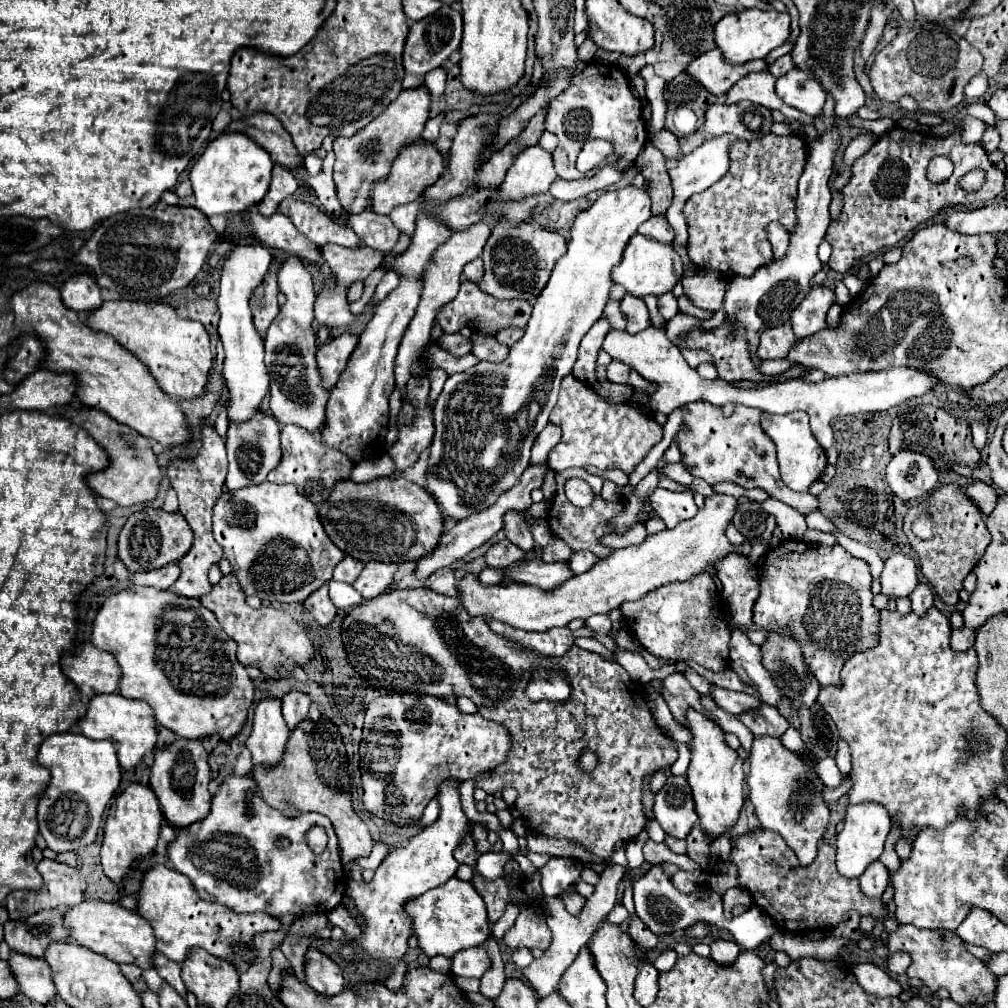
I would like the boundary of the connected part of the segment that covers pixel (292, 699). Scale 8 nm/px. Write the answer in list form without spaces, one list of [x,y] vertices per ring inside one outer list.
[[[288,691],[282,699],[282,715],[290,729],[294,729],[302,719],[308,717],[310,697],[302,691]]]

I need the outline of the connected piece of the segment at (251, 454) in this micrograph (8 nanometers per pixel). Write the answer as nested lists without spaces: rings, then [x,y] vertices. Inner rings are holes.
[[[258,411],[252,423],[230,423],[228,425],[228,433],[226,433],[226,451],[228,451],[228,463],[230,463],[228,477],[226,477],[228,489],[236,491],[242,487],[266,481],[266,475],[280,461],[278,437],[280,437],[280,425],[276,423],[276,419],[272,419],[272,415],[264,411]]]

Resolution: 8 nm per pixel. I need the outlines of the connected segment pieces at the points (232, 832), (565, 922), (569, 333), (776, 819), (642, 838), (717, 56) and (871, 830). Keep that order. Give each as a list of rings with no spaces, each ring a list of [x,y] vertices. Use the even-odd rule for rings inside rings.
[[[228,775],[228,777],[224,779],[224,783],[220,785],[218,793],[212,797],[212,809],[210,809],[208,817],[202,819],[202,821],[198,821],[198,823],[194,823],[194,825],[178,827],[178,829],[176,829],[174,841],[168,845],[168,859],[170,859],[170,863],[174,865],[176,871],[180,871],[182,875],[186,875],[186,877],[192,881],[194,889],[198,891],[198,895],[200,895],[204,901],[216,901],[216,903],[220,903],[220,905],[230,907],[230,909],[236,911],[236,913],[256,913],[256,911],[264,911],[264,913],[270,913],[272,917],[282,917],[282,915],[286,915],[286,913],[292,913],[292,915],[328,913],[328,911],[332,911],[334,907],[338,907],[338,905],[342,903],[344,895],[346,895],[346,871],[344,871],[344,865],[342,865],[340,847],[338,847],[338,837],[336,837],[334,827],[332,827],[332,821],[330,821],[326,815],[320,815],[320,813],[306,813],[306,815],[302,815],[302,817],[290,819],[290,817],[282,815],[280,811],[268,807],[268,805],[264,803],[262,795],[258,793],[258,787],[256,787],[256,781],[252,779],[252,775]],[[312,825],[322,825],[322,827],[326,829],[326,833],[328,833],[328,847],[326,847],[320,855],[314,855],[314,853],[310,851],[306,839],[304,839],[304,833],[306,833]],[[278,837],[288,837],[288,839],[292,841],[292,845],[286,847],[286,849],[278,849],[278,847],[276,847],[276,839],[278,839]]]
[[[608,863],[606,869],[602,871],[600,883],[596,885],[596,893],[588,899],[588,905],[576,917],[566,911],[564,897],[544,899],[544,905],[542,907],[544,907],[544,913],[546,913],[546,923],[548,923],[548,927],[552,931],[552,941],[550,941],[550,947],[544,951],[544,955],[540,959],[536,959],[530,967],[522,969],[524,979],[530,981],[530,985],[538,991],[538,997],[546,997],[552,991],[556,991],[556,987],[560,985],[560,979],[564,977],[564,971],[572,965],[572,961],[576,959],[576,955],[580,953],[580,949],[588,943],[588,939],[596,931],[600,919],[606,917],[612,911],[612,907],[616,903],[616,895],[618,895],[618,885],[620,885],[620,881],[624,877],[624,871],[626,871],[626,867]]]
[[[636,185],[608,191],[598,197],[590,209],[582,211],[574,219],[568,251],[560,261],[556,261],[550,281],[534,305],[532,317],[526,325],[526,335],[514,347],[510,347],[510,355],[506,357],[506,361],[498,365],[480,361],[472,369],[464,373],[454,373],[446,379],[444,389],[434,405],[436,435],[430,447],[424,483],[424,489],[436,499],[446,519],[460,521],[468,519],[468,515],[474,515],[476,511],[484,511],[484,507],[490,507],[504,491],[514,487],[520,475],[530,465],[530,449],[538,433],[548,425],[550,411],[558,399],[560,383],[566,375],[572,373],[572,367],[578,359],[580,341],[588,333],[588,329],[602,317],[612,285],[610,269],[620,261],[628,239],[636,233],[636,227],[648,217],[652,217],[650,205],[650,193],[646,189],[638,189]],[[502,457],[510,459],[510,467],[502,475],[498,475],[496,469]],[[454,477],[462,477],[462,491]]]
[[[762,735],[760,739],[754,739],[748,761],[750,771],[746,781],[750,787],[750,801],[760,819],[760,825],[764,829],[780,833],[788,847],[798,855],[800,865],[810,865],[816,857],[818,841],[822,839],[830,819],[830,809],[822,797],[824,783],[820,783],[814,773],[816,755],[810,751],[796,755],[782,745],[780,737]]]
[[[644,827],[644,831],[642,831],[632,843],[628,843],[628,849],[626,849],[626,855],[628,855],[628,869],[642,865],[642,861],[644,861],[642,847],[644,847],[644,843],[646,843],[648,839],[650,839],[650,837],[648,837],[648,827]]]
[[[718,49],[706,51],[686,67],[686,75],[694,77],[712,95],[724,95],[738,79],[752,71],[766,71],[766,63],[750,61],[742,65],[728,65]]]
[[[878,803],[848,805],[844,829],[840,831],[840,835],[836,839],[836,865],[838,865],[840,875],[844,875],[848,879],[860,877],[864,873],[864,869],[882,855],[884,841],[886,841],[886,835],[890,833],[890,827],[892,827],[890,815]]]

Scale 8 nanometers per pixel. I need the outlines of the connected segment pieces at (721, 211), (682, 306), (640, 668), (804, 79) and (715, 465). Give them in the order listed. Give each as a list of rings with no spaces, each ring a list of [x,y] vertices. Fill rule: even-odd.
[[[768,133],[752,141],[734,141],[734,145],[730,147],[732,163],[728,173],[706,191],[692,195],[692,199],[688,199],[688,203],[684,205],[684,217],[690,235],[688,255],[696,267],[714,269],[722,275],[752,275],[758,267],[774,259],[766,227],[772,221],[780,221],[788,233],[796,229],[796,183],[807,161],[807,149],[806,139],[798,133],[790,133],[786,137]]]
[[[685,294],[681,295],[678,298],[678,310],[681,313],[698,317],[700,320],[710,319],[714,316],[714,313],[702,310],[693,305],[690,299]]]
[[[620,649],[616,651],[616,663],[620,663],[628,671],[628,675],[640,685],[650,683],[654,679],[665,679],[668,675],[676,672],[675,664],[665,665],[657,670],[650,669],[642,655],[636,655],[630,651],[620,651]]]
[[[792,69],[788,75],[780,77],[780,85],[776,85],[778,97],[790,105],[796,107],[808,115],[818,117],[826,99],[824,89],[816,79],[810,79],[804,71]]]
[[[696,401],[686,405],[680,431],[674,437],[680,441],[680,453],[684,455],[682,463],[694,477],[702,477],[710,485],[730,481],[746,489],[760,487],[760,489],[766,489],[770,497],[776,497],[782,503],[794,507],[798,513],[808,515],[810,511],[818,509],[818,501],[810,493],[792,495],[792,489],[780,483],[776,449],[772,439],[768,439],[768,435],[764,435],[760,427],[760,415],[762,411],[734,405],[734,413],[725,417],[720,407],[708,401]],[[684,425],[688,425],[690,433],[682,433]]]

